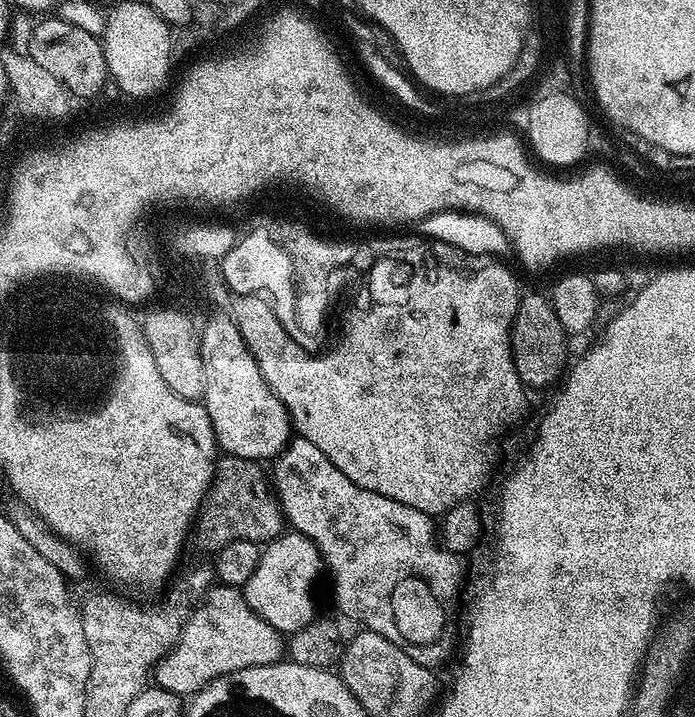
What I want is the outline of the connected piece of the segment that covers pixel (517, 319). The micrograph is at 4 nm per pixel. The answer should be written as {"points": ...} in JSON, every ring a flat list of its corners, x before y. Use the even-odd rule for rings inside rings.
{"points":[[525,295,521,299,520,305,516,307,516,316,512,320,510,335,514,366,518,370,518,378,524,383,525,389,548,388,556,379,556,383,561,379,566,368,564,355,568,352,569,337,565,333,562,322,558,322,558,314,547,295]]}

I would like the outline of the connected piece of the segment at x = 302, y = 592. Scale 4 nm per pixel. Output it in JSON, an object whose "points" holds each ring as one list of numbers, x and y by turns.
{"points":[[295,530,285,531,260,553,258,570,242,591,249,606,270,626,282,634,297,632,317,619,316,604,312,601,312,583,322,572,322,557,309,536]]}

